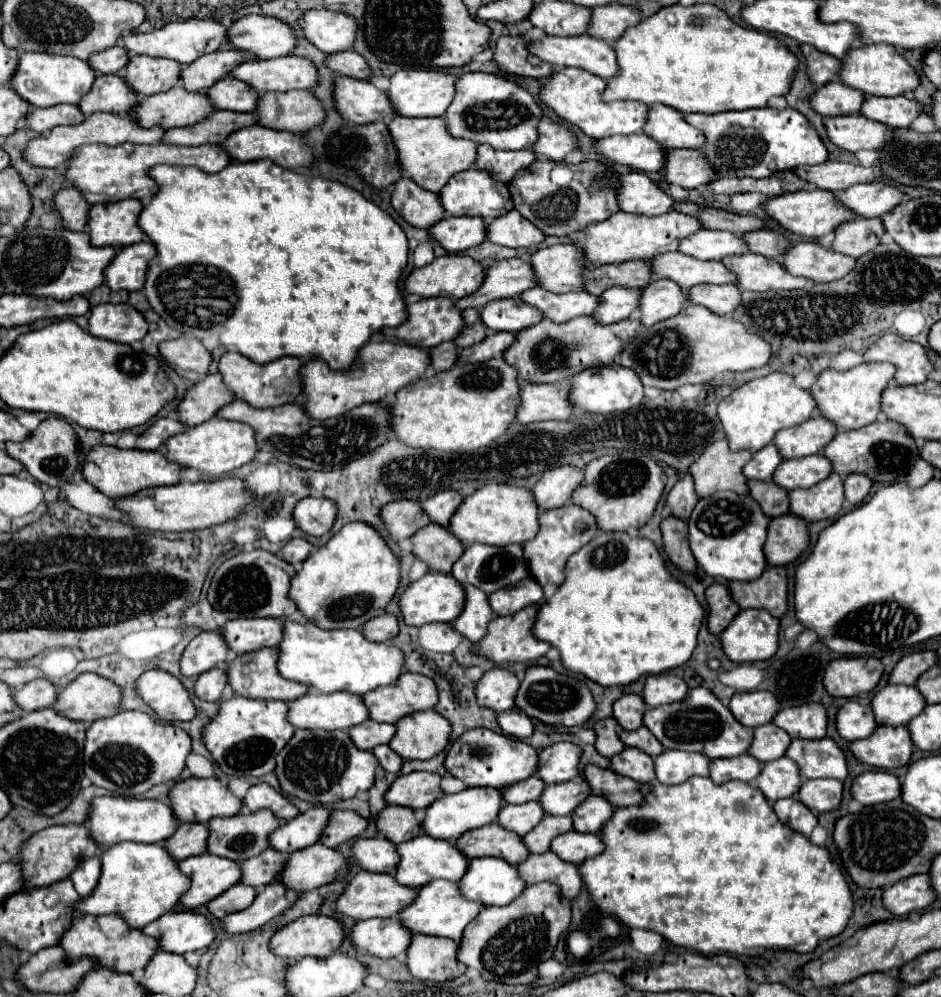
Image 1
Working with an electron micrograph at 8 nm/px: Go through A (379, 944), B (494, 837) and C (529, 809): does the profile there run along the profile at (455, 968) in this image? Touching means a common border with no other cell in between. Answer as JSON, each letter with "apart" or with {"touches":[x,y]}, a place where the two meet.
{"A":{"touches":[410,941]},"B":"apart","C":"apart"}

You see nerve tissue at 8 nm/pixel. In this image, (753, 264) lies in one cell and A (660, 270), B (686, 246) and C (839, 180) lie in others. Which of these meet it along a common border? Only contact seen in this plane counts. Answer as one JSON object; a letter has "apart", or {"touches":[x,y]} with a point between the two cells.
{"A":{"touches":[730,270]},"B":{"touches":[734,254]},"C":"apart"}

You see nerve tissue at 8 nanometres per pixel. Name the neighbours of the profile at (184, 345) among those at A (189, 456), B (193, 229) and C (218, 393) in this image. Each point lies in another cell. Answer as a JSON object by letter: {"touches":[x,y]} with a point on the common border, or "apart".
{"A":"apart","B":{"touches":[191,336]},"C":{"touches":[200,379]}}

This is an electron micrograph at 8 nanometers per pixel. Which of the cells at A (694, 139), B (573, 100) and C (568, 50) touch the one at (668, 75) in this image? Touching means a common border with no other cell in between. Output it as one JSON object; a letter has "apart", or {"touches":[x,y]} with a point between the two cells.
{"A":{"touches":[667,106]},"B":{"touches":[621,99]},"C":{"touches":[616,62]}}

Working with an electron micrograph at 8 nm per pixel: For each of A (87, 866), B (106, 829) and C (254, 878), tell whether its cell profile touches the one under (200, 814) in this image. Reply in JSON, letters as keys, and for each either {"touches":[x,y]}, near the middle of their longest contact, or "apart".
{"A":"apart","B":{"touches":[173,812]},"C":"apart"}

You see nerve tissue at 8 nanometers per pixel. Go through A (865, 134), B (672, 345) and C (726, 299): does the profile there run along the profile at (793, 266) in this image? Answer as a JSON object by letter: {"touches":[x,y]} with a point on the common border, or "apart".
{"A":"apart","B":"apart","C":"apart"}

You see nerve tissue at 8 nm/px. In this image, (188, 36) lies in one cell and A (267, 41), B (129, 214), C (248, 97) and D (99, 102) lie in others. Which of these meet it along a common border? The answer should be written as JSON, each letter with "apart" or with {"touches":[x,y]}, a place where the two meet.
{"A":{"touches":[226,38]},"B":"apart","C":"apart","D":"apart"}

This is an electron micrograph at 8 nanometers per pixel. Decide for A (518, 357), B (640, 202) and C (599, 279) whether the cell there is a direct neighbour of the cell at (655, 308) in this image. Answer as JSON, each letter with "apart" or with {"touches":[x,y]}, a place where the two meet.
{"A":{"touches":[639,322]},"B":"apart","C":{"touches":[647,284]}}

